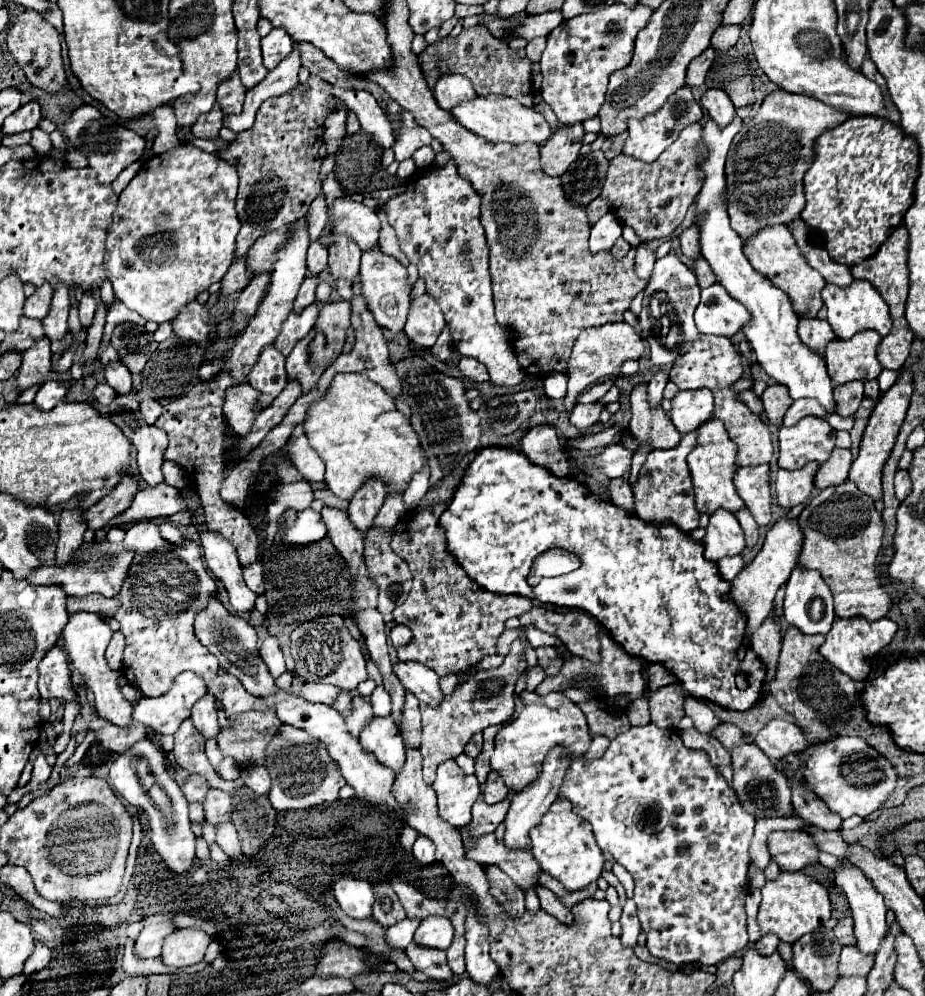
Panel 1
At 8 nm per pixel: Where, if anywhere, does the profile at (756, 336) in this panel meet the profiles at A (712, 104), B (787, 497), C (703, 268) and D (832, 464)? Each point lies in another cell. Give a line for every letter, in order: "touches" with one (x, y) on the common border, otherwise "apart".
A: touches (719, 124)
B: apart
C: touches (711, 267)
D: apart

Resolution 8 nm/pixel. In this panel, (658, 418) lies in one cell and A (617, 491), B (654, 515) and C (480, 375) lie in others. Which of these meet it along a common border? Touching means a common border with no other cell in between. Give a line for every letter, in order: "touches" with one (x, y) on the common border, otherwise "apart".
A: apart
B: touches (670, 447)
C: apart

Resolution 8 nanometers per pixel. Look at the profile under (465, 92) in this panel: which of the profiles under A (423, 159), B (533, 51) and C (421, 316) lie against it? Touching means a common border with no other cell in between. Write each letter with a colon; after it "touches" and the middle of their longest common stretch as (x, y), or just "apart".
A: apart
B: apart
C: apart

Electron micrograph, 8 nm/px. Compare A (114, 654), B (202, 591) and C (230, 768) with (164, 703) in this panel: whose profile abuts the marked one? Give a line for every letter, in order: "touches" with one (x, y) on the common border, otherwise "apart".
A: apart
B: touches (174, 680)
C: apart

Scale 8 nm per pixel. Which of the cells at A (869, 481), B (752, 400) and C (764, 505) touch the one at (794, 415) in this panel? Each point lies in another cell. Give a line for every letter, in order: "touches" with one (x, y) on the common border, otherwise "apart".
A: apart
B: apart
C: apart

